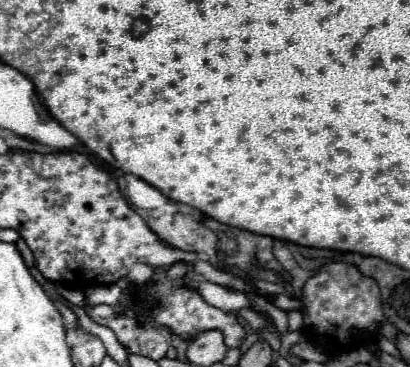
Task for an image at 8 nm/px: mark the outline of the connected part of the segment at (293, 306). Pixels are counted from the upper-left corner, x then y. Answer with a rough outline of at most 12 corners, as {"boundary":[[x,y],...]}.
{"boundary":[[278,294],[272,302],[284,310],[304,310],[304,306],[290,296]]}

